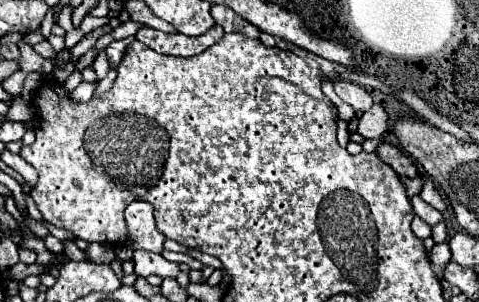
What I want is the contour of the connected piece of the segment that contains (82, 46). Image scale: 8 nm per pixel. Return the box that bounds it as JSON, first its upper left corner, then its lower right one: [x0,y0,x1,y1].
[69,25,111,59]

